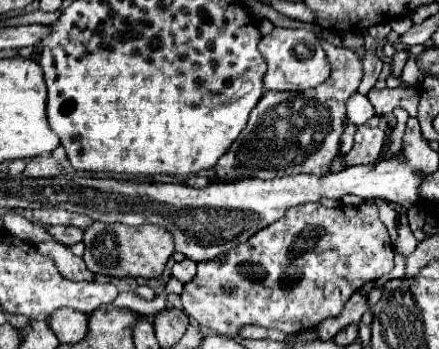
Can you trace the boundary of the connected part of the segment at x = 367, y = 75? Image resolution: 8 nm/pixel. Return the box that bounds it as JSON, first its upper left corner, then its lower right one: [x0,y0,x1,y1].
[358,53,382,95]

